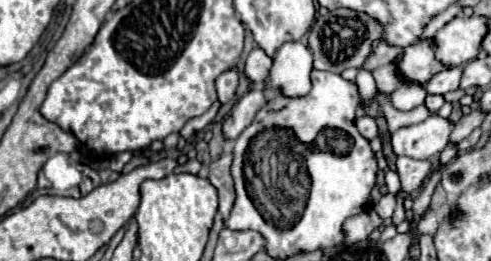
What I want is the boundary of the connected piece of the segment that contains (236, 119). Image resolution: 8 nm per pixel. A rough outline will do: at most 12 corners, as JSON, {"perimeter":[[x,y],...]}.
{"perimeter":[[263,89],[235,103],[223,121],[223,137],[235,141],[265,105]]}

